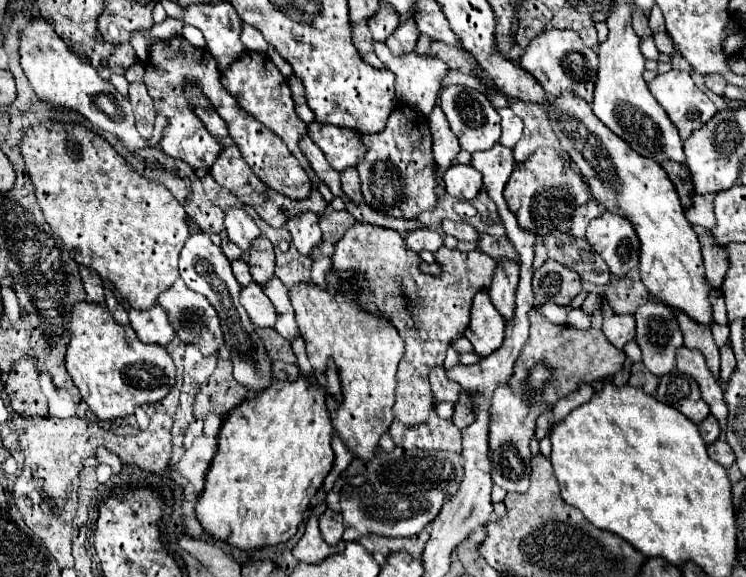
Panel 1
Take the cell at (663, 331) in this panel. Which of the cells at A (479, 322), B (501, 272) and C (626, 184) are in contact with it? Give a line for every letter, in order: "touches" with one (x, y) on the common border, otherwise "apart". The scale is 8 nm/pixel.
A: apart
B: apart
C: touches (662, 302)

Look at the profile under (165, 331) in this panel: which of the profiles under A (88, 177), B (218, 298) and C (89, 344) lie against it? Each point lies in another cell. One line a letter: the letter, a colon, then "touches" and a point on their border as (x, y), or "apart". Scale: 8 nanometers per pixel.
A: touches (143, 309)
B: apart
C: touches (142, 341)

